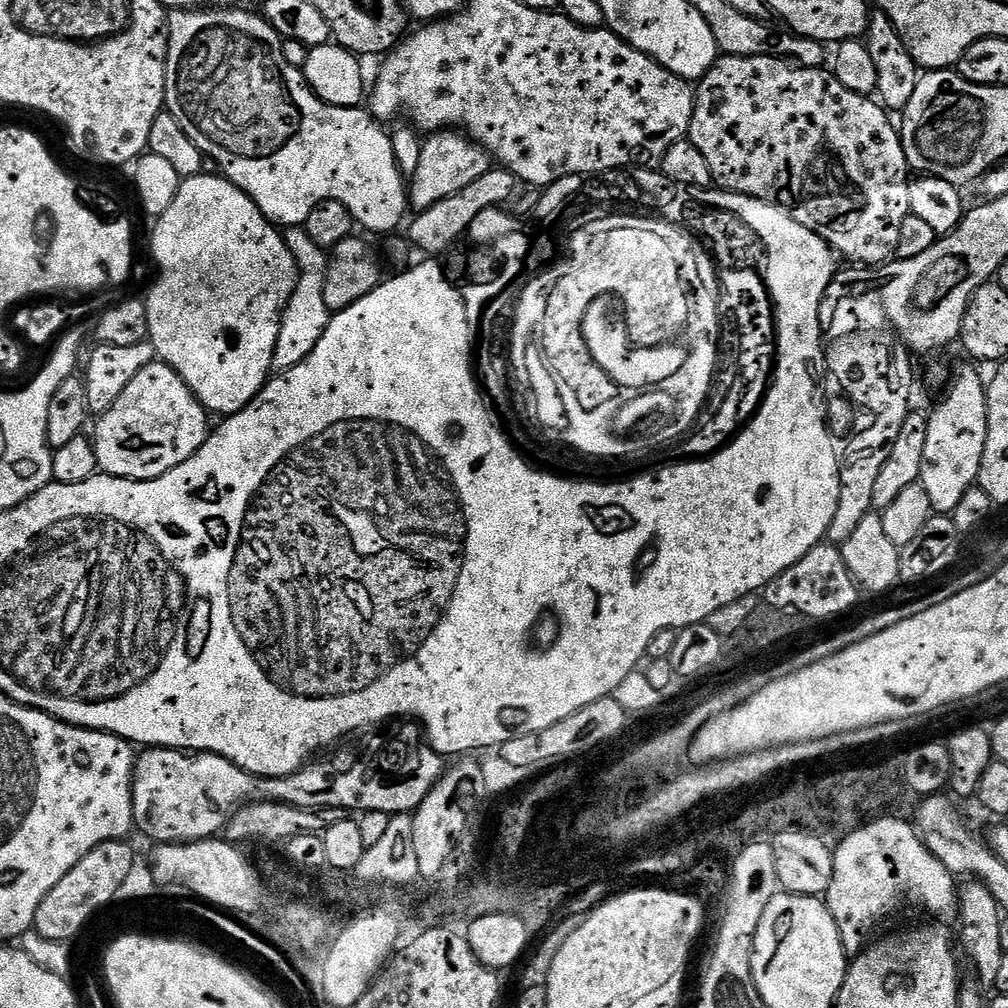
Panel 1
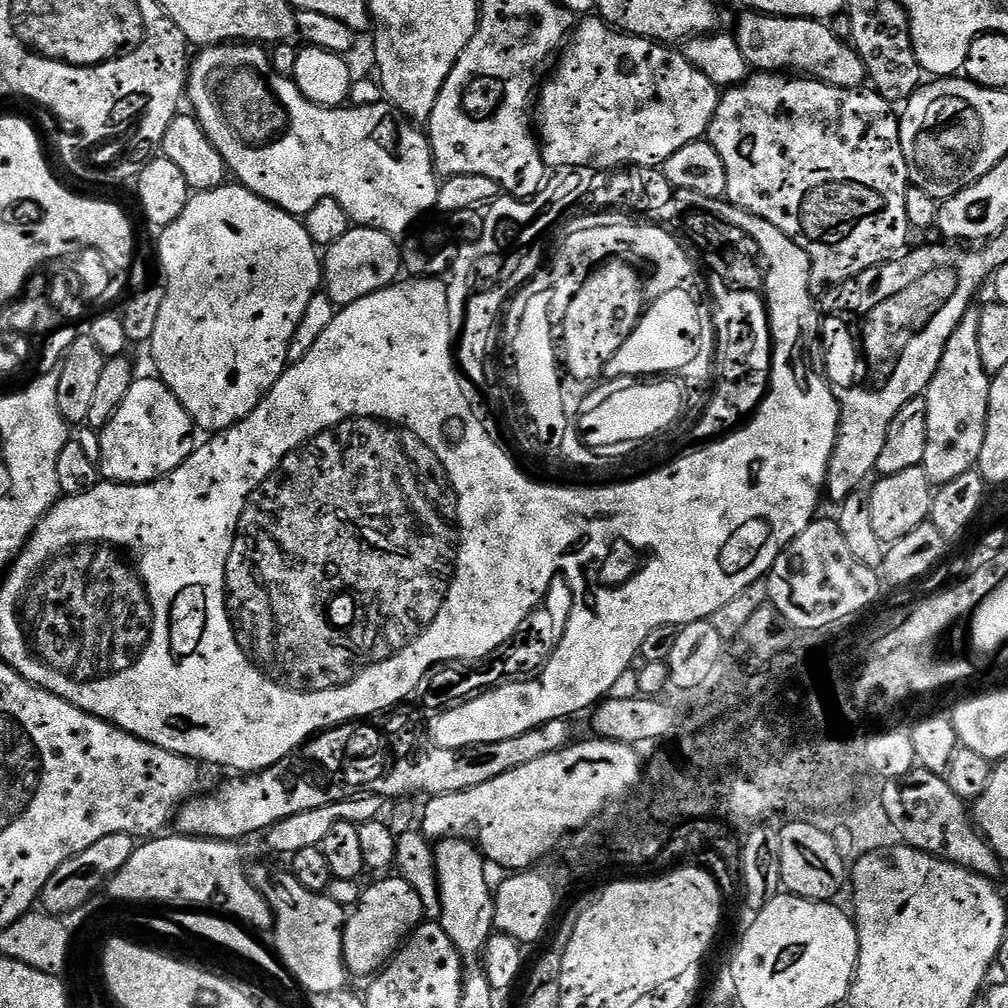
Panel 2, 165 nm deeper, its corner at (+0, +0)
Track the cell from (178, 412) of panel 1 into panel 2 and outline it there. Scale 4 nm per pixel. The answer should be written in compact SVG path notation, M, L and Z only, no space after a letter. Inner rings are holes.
M158 378L133 379L122 406L99 433L98 467L105 481L117 484L147 484L169 476L192 455L194 425L190 414Z

